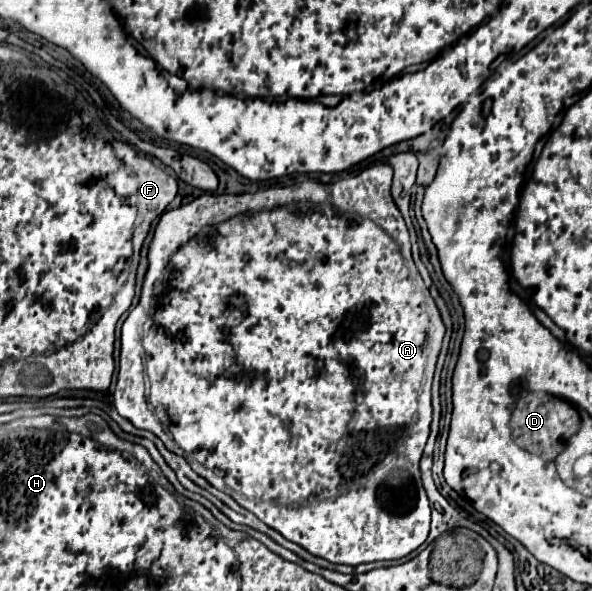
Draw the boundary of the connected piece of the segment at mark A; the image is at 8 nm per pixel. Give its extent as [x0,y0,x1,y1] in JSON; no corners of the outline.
[113,165,445,565]

